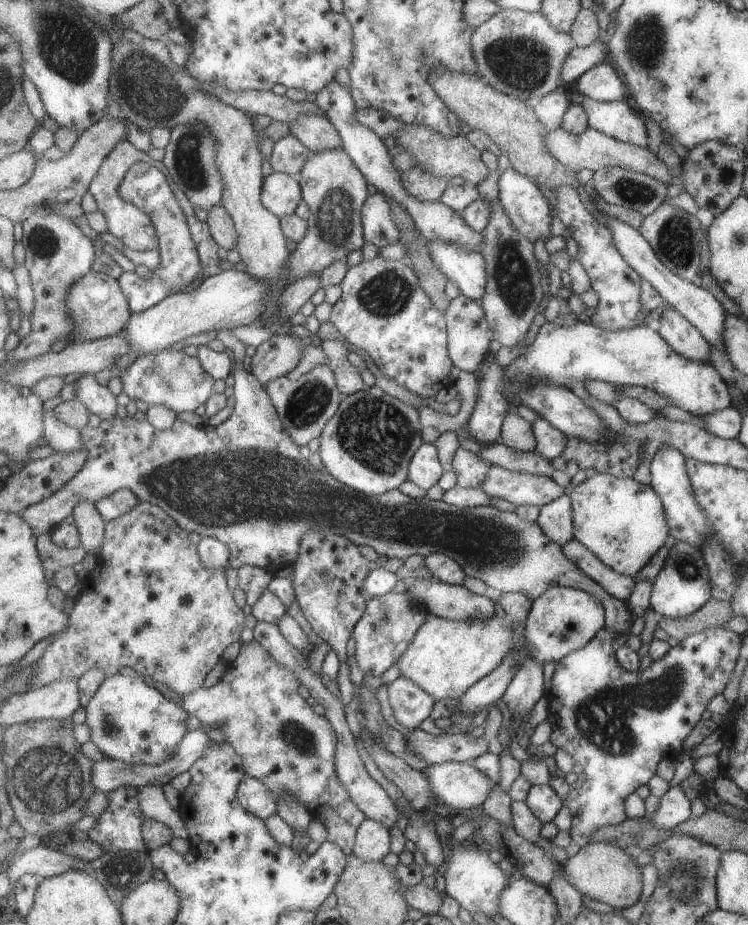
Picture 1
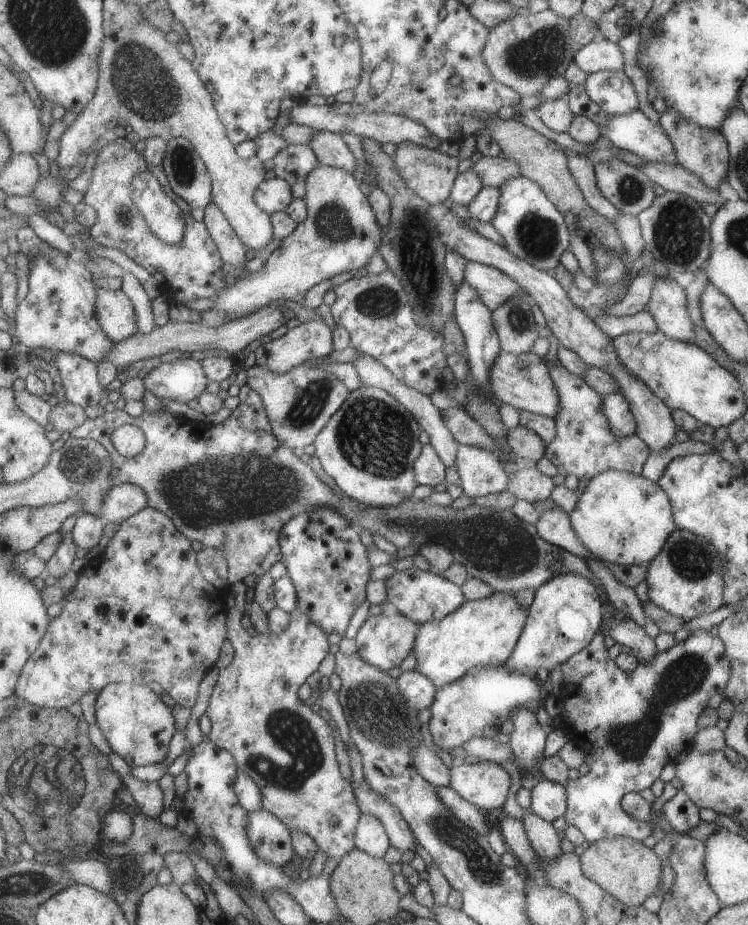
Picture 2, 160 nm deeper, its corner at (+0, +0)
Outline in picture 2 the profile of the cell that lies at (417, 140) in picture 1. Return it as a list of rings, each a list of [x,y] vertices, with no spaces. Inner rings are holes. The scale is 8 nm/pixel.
[[[507,156],[481,157],[471,169],[475,169],[485,187],[500,187],[510,178],[523,175],[521,164]]]

